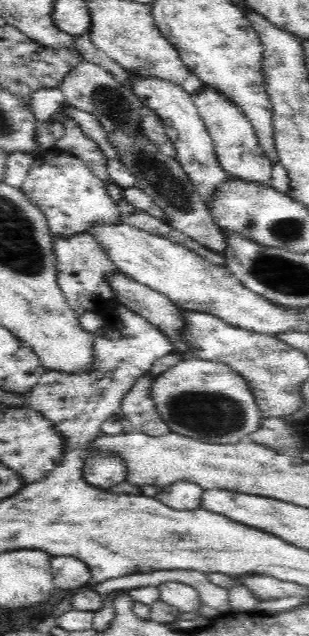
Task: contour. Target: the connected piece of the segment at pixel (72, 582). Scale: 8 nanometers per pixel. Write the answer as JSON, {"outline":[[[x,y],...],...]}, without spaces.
{"outline":[[[72,556],[51,557],[51,572],[55,587],[62,591],[74,591],[93,583],[91,569]]]}

